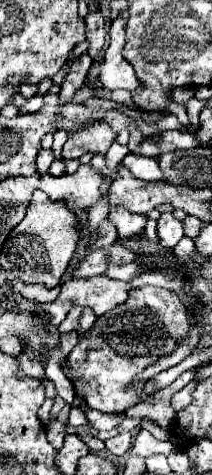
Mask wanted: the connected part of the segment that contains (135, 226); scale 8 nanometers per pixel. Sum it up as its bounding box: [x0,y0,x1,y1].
[108,207,148,237]

